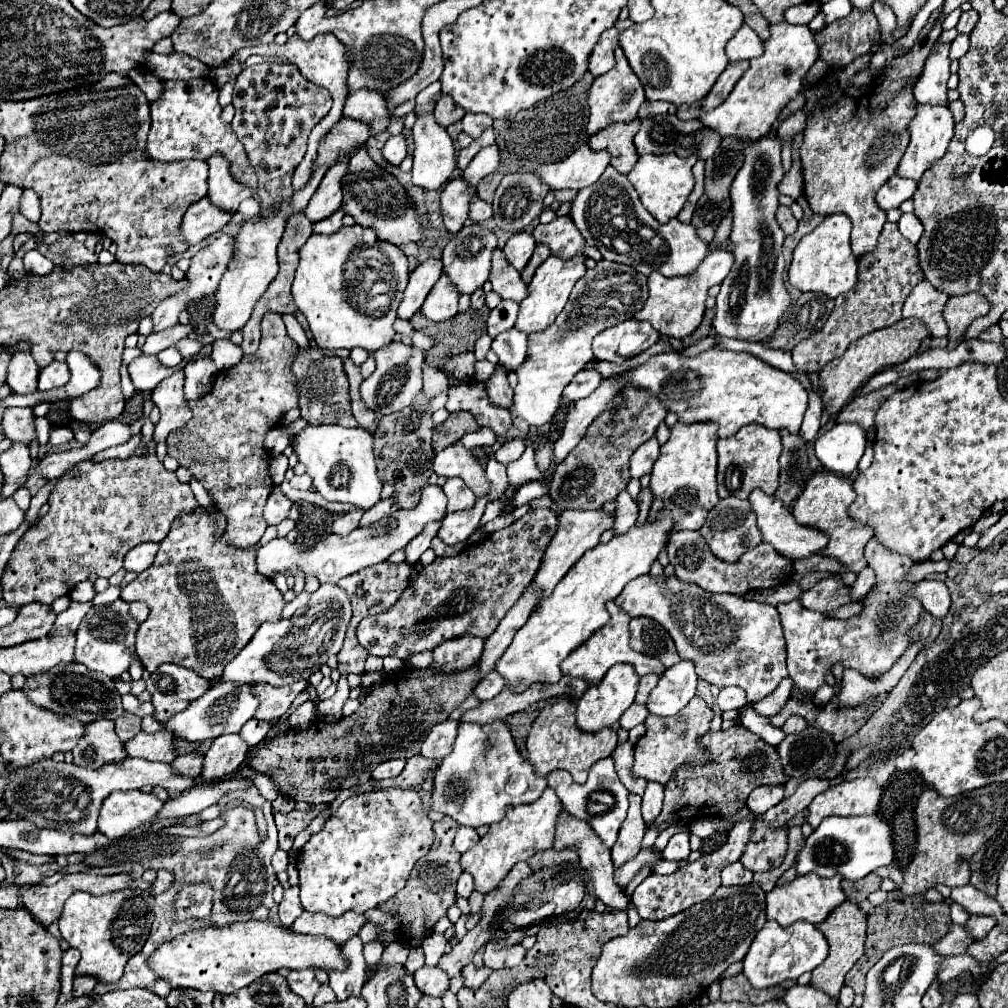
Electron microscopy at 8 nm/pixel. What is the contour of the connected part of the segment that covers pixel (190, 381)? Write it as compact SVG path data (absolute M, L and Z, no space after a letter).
M193 358L185 366L185 400L199 400L211 390L211 378L215 378L217 368L211 358Z

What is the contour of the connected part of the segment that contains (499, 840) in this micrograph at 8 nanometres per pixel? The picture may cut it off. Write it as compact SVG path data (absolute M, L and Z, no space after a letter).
M547 788L541 794L541 798L533 804L509 806L505 818L497 824L491 824L489 832L481 838L481 842L475 844L465 854L461 854L461 866L465 872L473 876L475 890L481 894L489 894L499 886L499 882L513 868L513 864L531 858L531 854L539 850L549 850L553 844L555 818L559 816L559 810L561 810L561 802L551 788Z

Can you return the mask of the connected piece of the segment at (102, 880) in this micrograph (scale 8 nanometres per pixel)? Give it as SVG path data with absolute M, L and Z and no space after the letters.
M75 872L75 874L67 874L63 880L59 880L57 884L53 886L43 886L43 884L31 884L31 886L25 886L23 888L23 906L31 912L31 916L41 922L43 926L49 926L51 922L55 922L59 916L61 916L61 910L63 910L63 904L65 900L77 892L77 890L83 890L83 892L89 892L89 894L107 894L109 890L123 890L123 888L135 888L133 886L133 878L129 874L113 874L113 876L95 876L95 874L87 874L87 872Z

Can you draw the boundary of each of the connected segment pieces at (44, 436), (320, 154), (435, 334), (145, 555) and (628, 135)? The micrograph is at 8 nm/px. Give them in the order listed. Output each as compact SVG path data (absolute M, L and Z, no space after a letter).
M36 417L35 418L35 427L38 443L40 445L38 457L43 459L47 452L47 448L45 447L49 441L49 435L51 430L51 423L45 417Z
M343 116L319 140L319 150L317 150L317 156L313 160L311 172L315 172L319 166L333 166L335 162L339 162L341 154L345 158L349 158L357 148L365 146L371 136L373 136L371 124Z
M483 306L481 310L469 308L463 314L455 314L455 318L447 322L427 322L419 312L415 312L409 322L413 328L425 332L435 340L435 346L427 354L427 364L441 368L449 358L463 352L473 352L475 340L487 334L487 316L489 308Z
M149 542L149 544L137 544L125 556L125 570L141 574L143 570L147 570L151 566L157 550L159 550L159 544L153 544L153 542Z
M639 120L629 124L611 124L603 128L599 134L591 136L591 150L607 150L611 154L611 166L619 174L627 174L637 162L637 150L633 144L633 136L639 130Z

